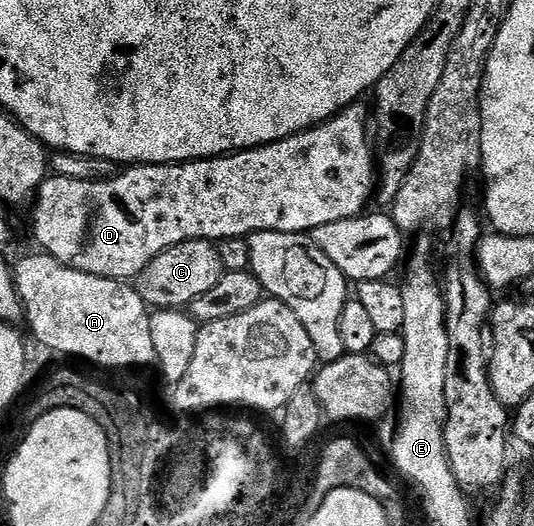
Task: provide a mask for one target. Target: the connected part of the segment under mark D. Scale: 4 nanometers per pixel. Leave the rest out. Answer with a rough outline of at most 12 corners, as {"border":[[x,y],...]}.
{"border":[[365,102],[263,147],[54,175],[34,239],[133,281],[164,249],[367,210]]}

